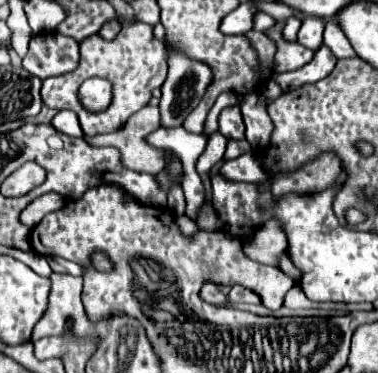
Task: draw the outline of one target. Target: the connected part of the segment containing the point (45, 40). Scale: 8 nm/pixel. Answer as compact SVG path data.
M39 34L29 42L23 68L41 80L75 70L79 64L79 44L63 34Z

